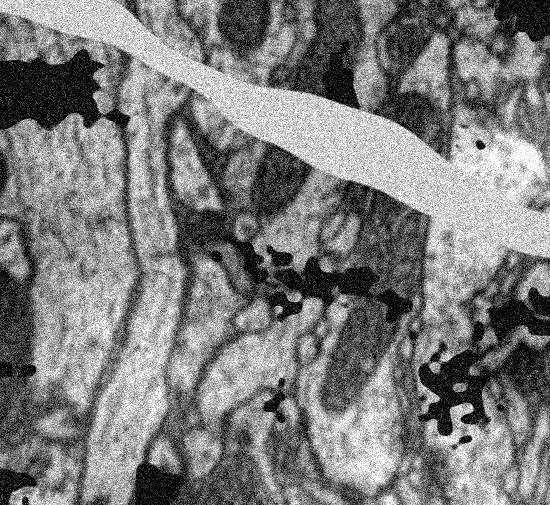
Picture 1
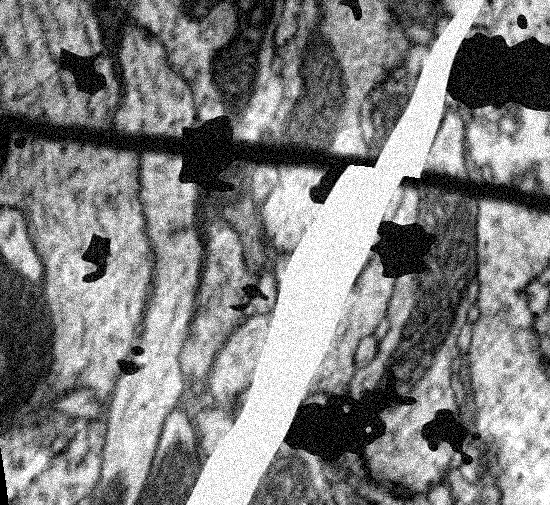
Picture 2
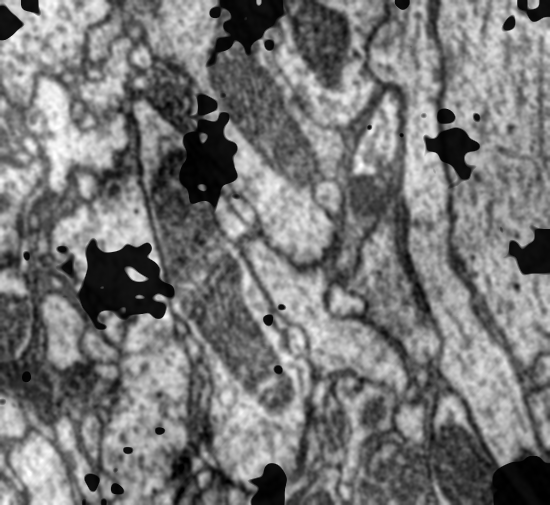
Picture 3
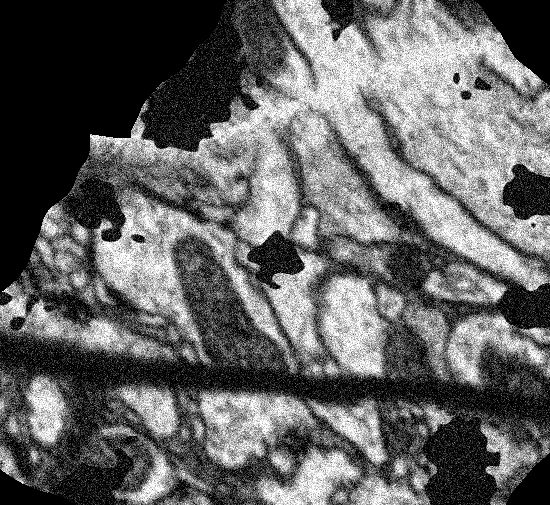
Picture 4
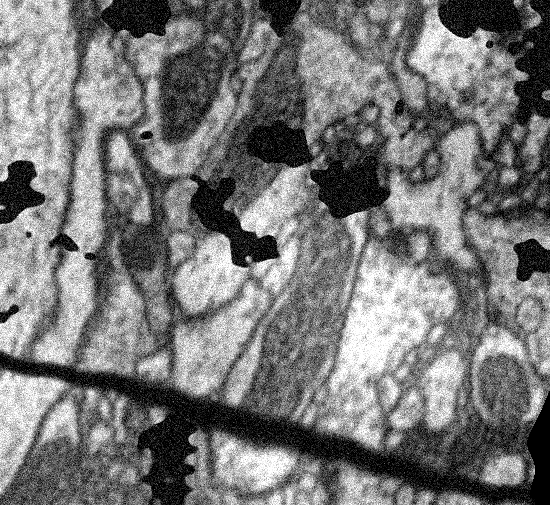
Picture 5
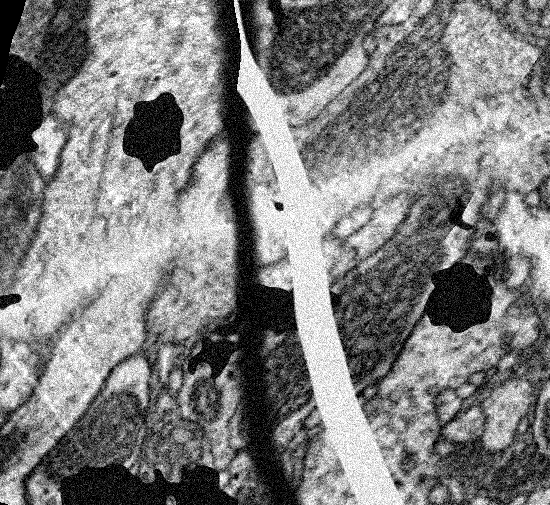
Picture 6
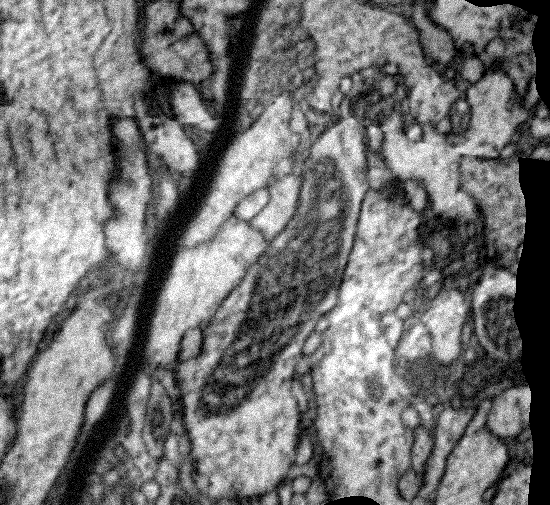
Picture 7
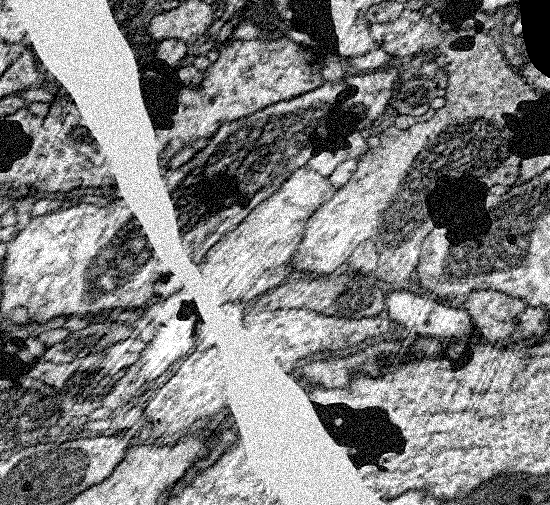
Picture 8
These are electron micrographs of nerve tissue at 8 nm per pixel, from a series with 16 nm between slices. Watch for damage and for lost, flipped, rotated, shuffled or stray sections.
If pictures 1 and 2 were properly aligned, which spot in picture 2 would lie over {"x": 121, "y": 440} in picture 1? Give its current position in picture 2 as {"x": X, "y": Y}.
{"x": 139, "y": 416}

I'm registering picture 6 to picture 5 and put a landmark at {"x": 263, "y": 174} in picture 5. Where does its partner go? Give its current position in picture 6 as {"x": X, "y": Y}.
{"x": 395, "y": 133}

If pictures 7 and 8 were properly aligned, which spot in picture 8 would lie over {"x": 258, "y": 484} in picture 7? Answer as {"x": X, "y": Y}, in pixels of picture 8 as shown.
{"x": 15, "y": 258}

